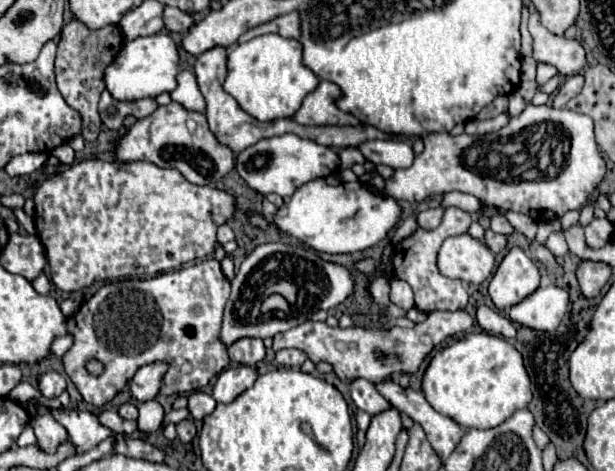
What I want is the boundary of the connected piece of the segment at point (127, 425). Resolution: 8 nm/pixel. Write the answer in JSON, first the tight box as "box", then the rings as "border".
{"box":[98,410,136,434],"border":[[[104,410],[104,412],[98,414],[98,418],[100,418],[100,422],[102,422],[104,426],[108,426],[114,434],[122,434],[122,432],[130,434],[130,432],[136,430],[136,422],[134,422],[134,420],[132,420],[132,422],[122,420],[116,410]]]}

